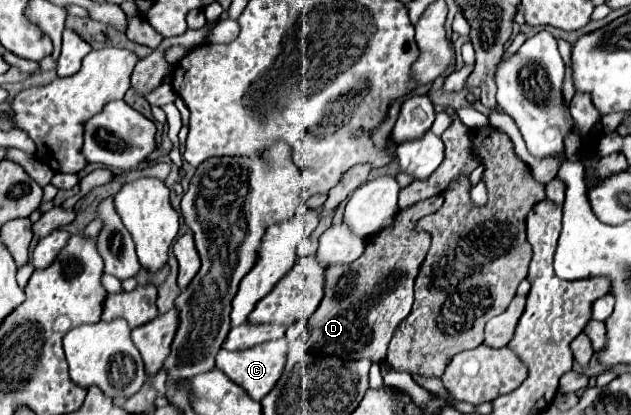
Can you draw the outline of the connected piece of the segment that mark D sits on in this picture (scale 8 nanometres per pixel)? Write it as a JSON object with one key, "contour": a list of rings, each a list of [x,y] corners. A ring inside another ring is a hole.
{"contour":[[[435,195],[431,199],[419,201],[403,211],[397,213],[393,225],[377,233],[369,239],[365,253],[349,263],[349,265],[329,265],[327,267],[327,285],[325,285],[325,297],[319,305],[319,309],[311,315],[311,347],[315,347],[317,353],[325,355],[337,355],[341,359],[371,359],[371,361],[383,361],[387,353],[389,339],[397,325],[407,317],[413,305],[413,285],[415,277],[419,273],[419,267],[427,255],[431,237],[425,231],[417,231],[415,225],[421,217],[435,213],[443,205],[443,195]]]}

